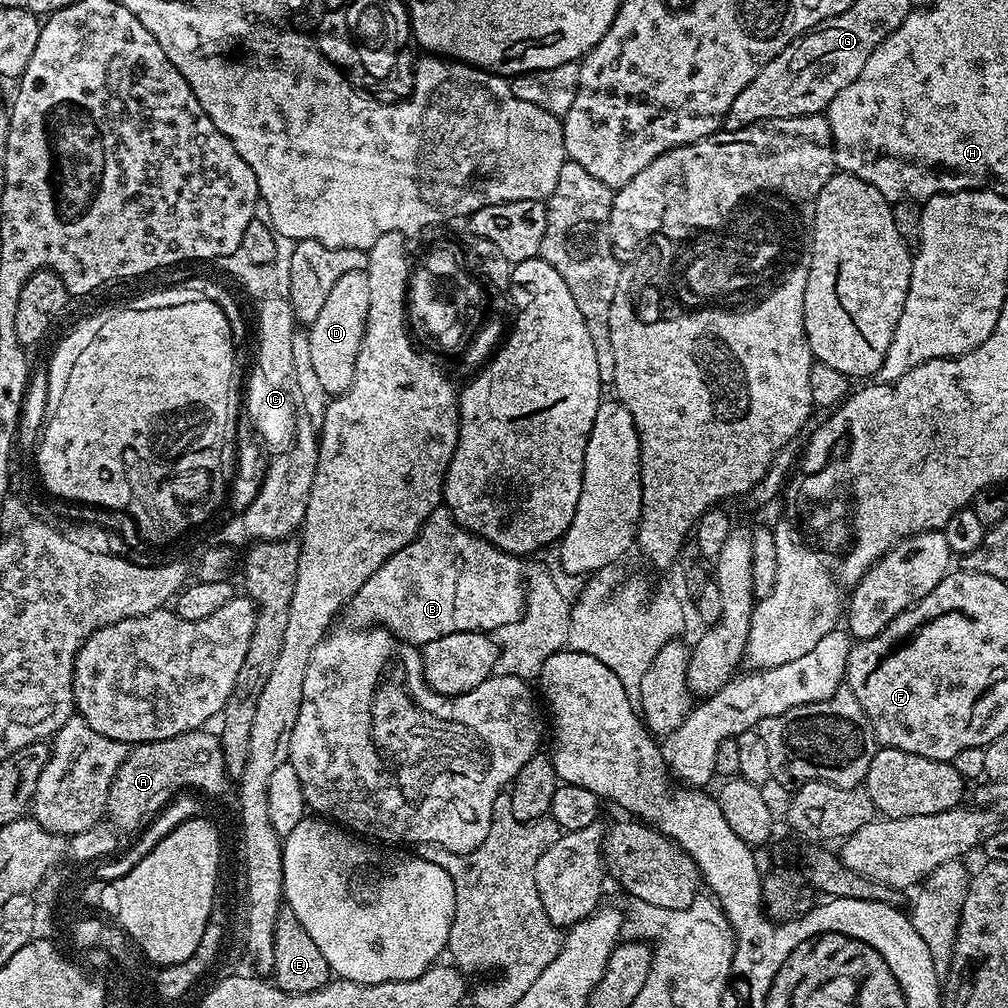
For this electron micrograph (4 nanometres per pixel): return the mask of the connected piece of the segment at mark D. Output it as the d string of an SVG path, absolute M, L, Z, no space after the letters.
M367 271L342 274L338 282L330 289L330 294L314 322L307 329L310 338L310 359L314 365L314 371L320 381L322 390L328 392L329 397L341 396L354 382L354 366L362 346L362 338L366 330L366 314L370 310L370 278Z

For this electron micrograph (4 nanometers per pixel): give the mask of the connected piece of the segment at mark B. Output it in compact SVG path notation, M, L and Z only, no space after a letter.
M439 507L433 510L430 518L424 521L420 527L420 535L416 539L411 540L406 546L402 546L402 550L395 552L391 558L382 566L378 566L378 570L374 570L374 574L370 574L370 578L366 578L366 582L362 582L362 586L353 594L351 600L346 605L346 613L353 625L356 626L379 626L393 632L399 640L407 640L408 643L417 646L423 646L434 642L434 638L442 638L446 634L454 634L455 632L486 632L495 633L497 628L506 626L510 622L514 622L520 616L524 615L524 597L526 595L526 568L523 568L521 557L512 556L508 552L504 552L501 548L496 548L488 540L483 540L480 536L475 536L473 532L468 532L458 523L450 514L450 510L446 507Z

